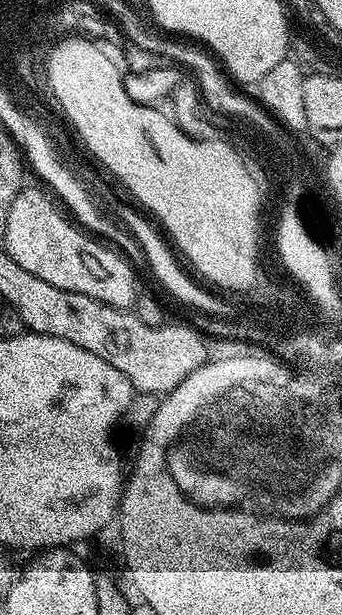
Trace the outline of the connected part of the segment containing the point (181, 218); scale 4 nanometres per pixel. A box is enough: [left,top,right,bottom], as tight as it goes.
[45,37,260,293]

